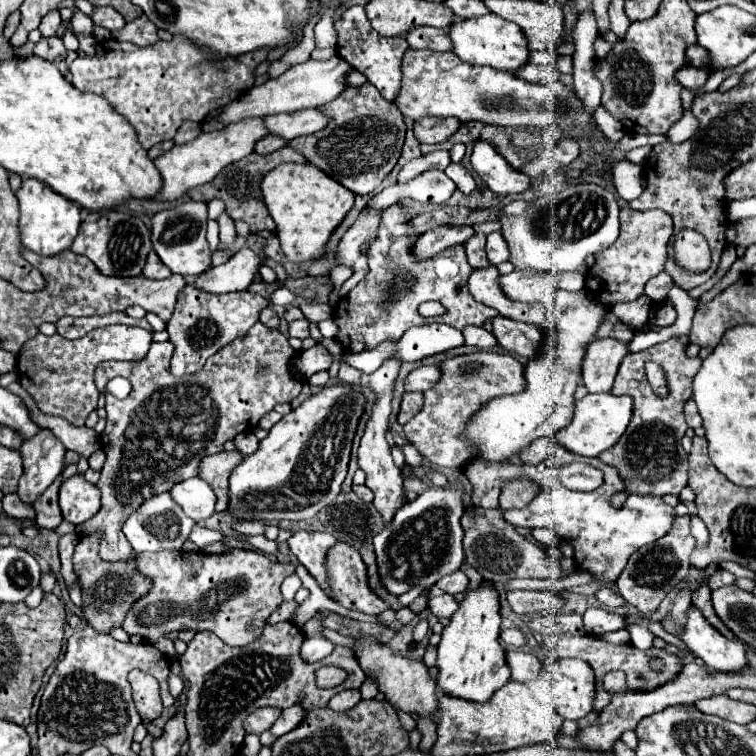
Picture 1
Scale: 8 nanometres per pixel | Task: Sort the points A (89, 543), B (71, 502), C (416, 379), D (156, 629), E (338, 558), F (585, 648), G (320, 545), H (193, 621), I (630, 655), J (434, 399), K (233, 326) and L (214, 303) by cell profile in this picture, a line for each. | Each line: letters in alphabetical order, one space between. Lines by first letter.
A
B
C
D H
E
F I
G
J
K L

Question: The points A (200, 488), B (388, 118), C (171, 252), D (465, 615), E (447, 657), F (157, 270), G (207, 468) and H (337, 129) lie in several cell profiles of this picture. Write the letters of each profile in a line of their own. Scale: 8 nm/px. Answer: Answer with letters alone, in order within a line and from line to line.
A
B H
C
D E
F
G

